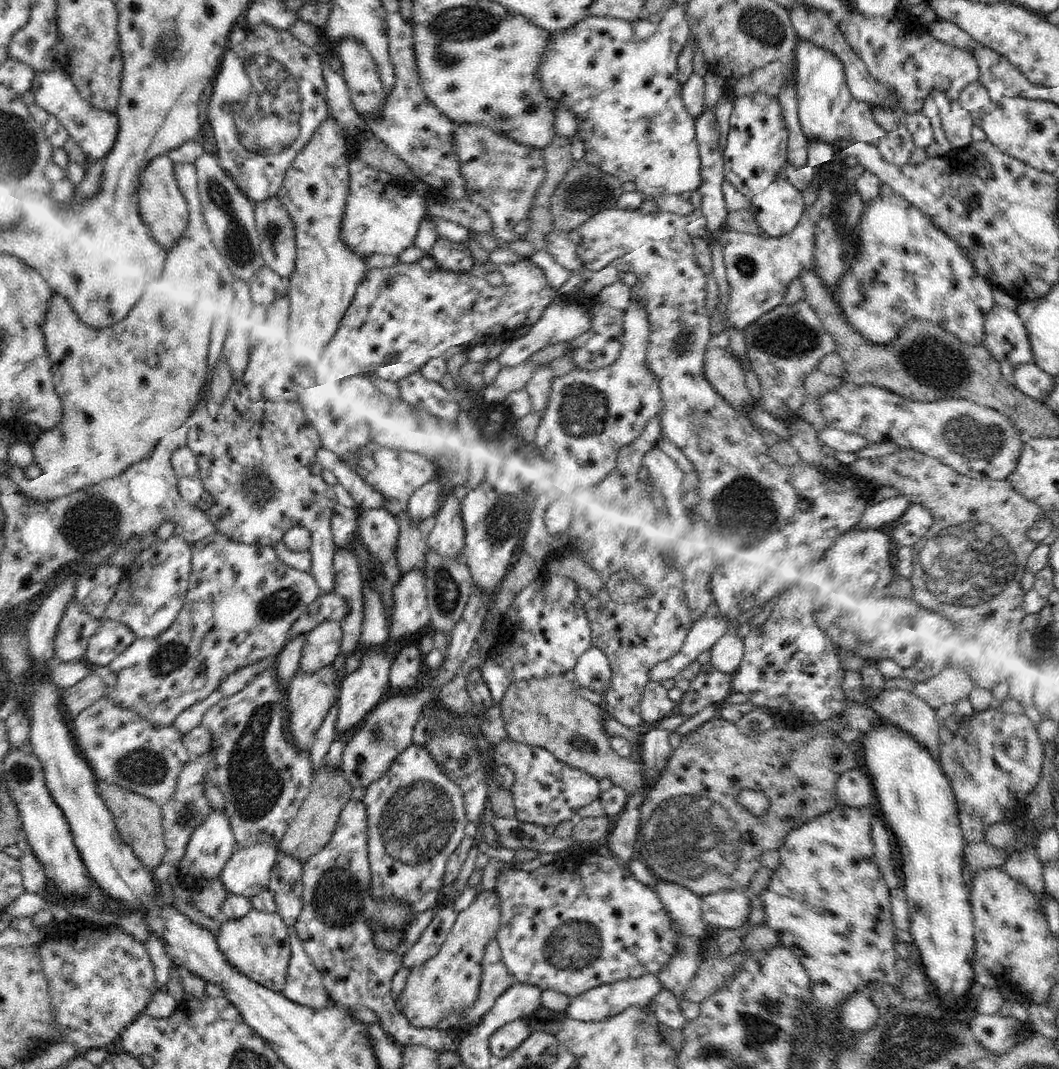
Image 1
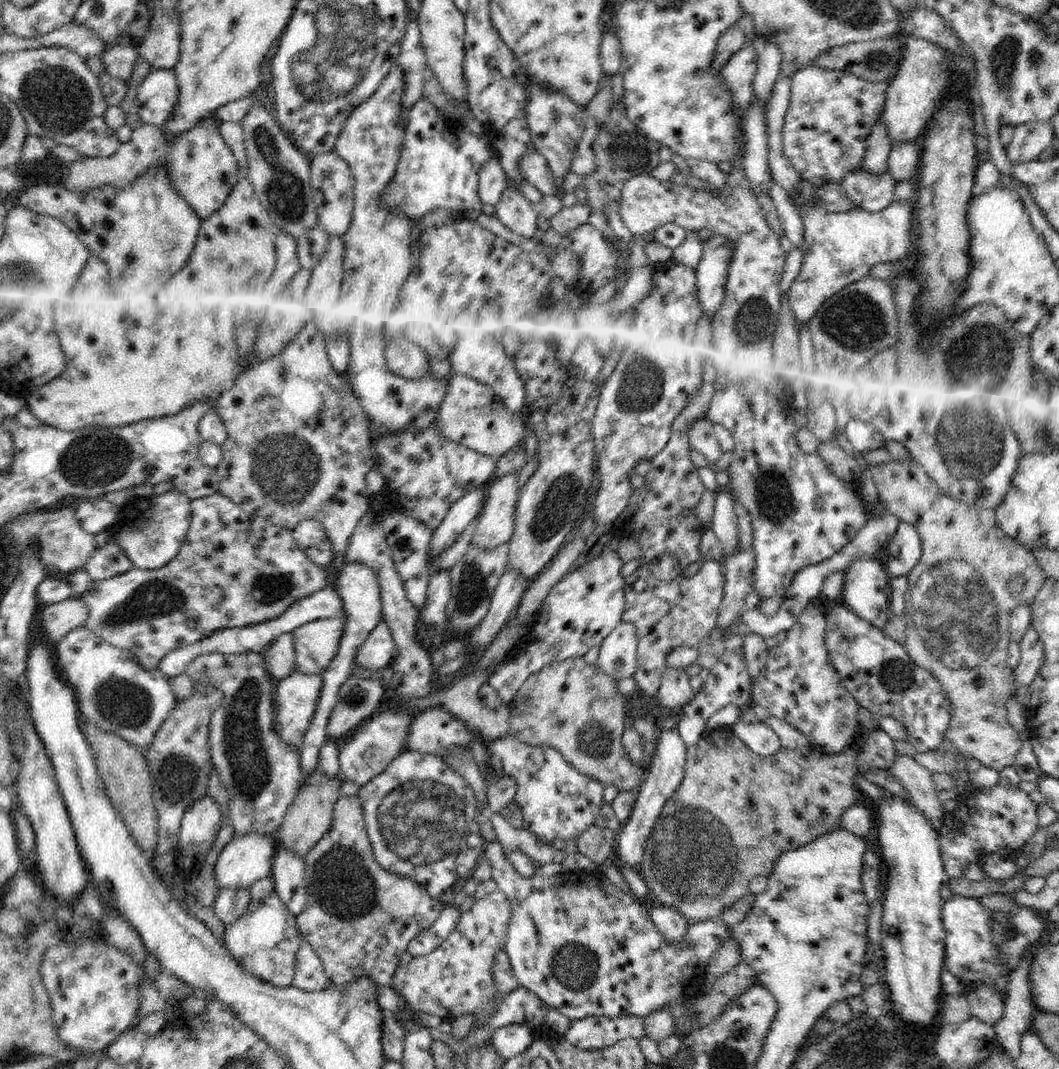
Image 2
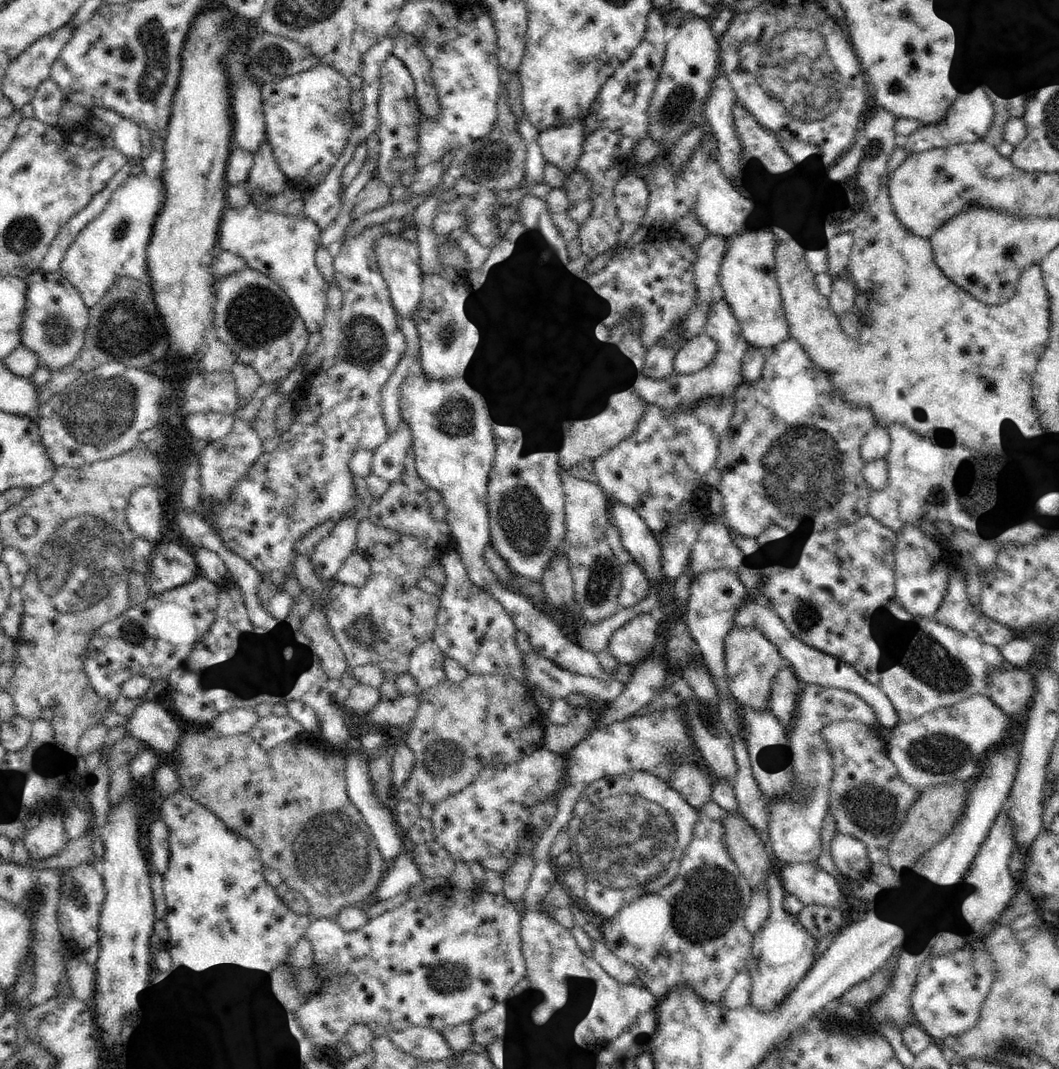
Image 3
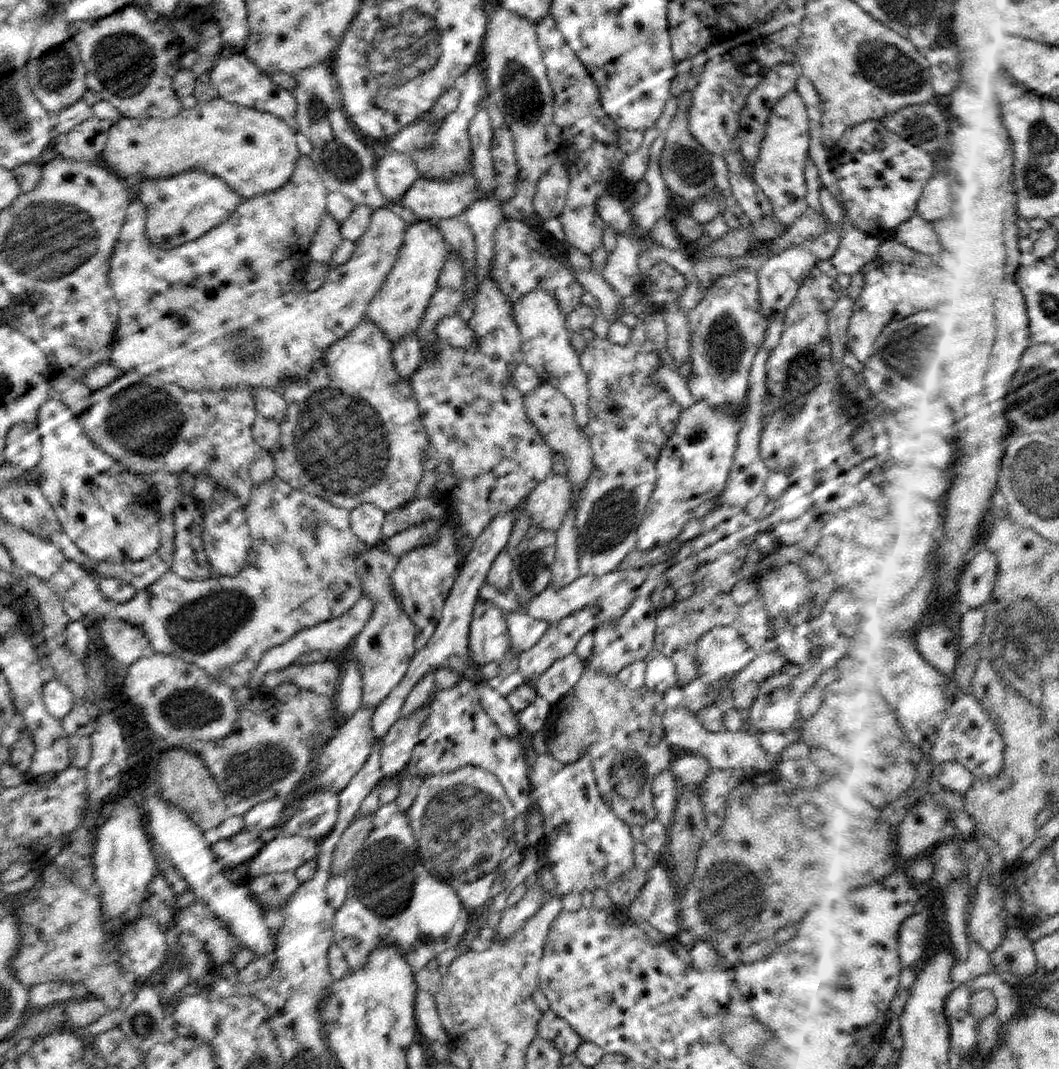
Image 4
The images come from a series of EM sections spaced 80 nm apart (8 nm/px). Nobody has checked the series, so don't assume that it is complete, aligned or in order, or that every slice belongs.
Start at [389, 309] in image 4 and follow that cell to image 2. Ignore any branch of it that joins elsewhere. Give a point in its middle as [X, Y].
[375, 251]

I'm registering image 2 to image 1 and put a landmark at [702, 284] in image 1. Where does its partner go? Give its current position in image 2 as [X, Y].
[771, 256]

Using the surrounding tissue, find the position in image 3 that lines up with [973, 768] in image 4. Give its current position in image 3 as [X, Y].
[115, 676]

